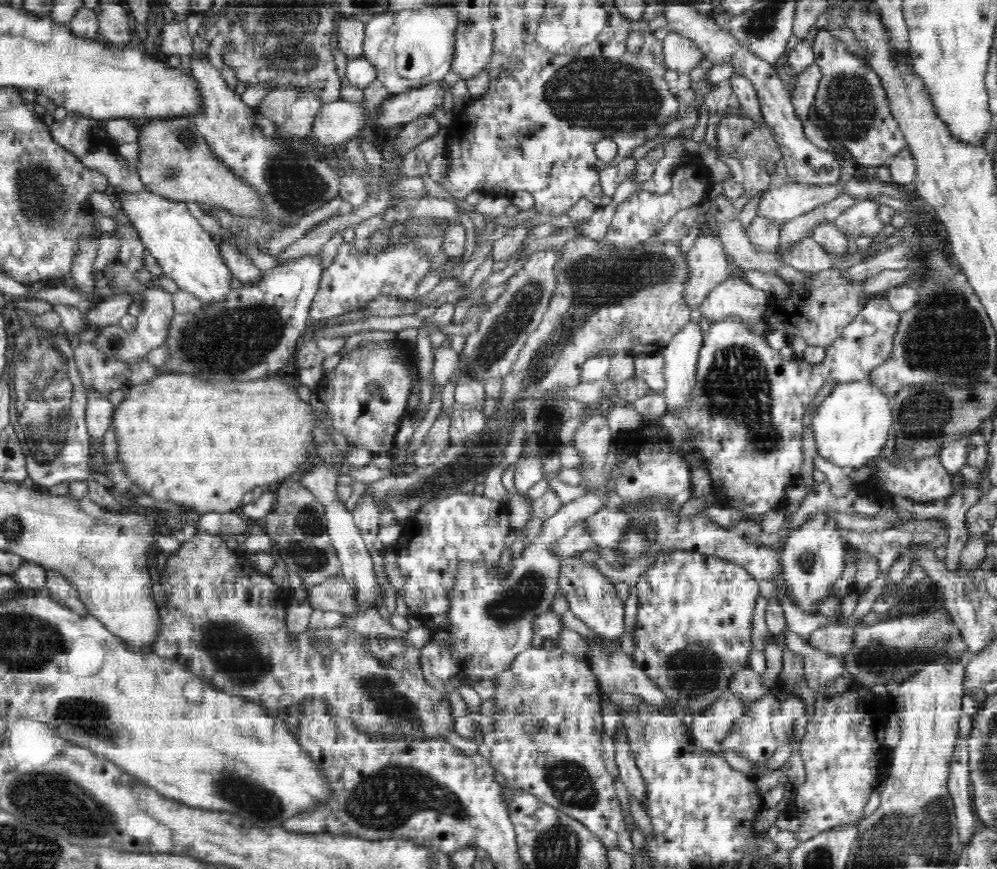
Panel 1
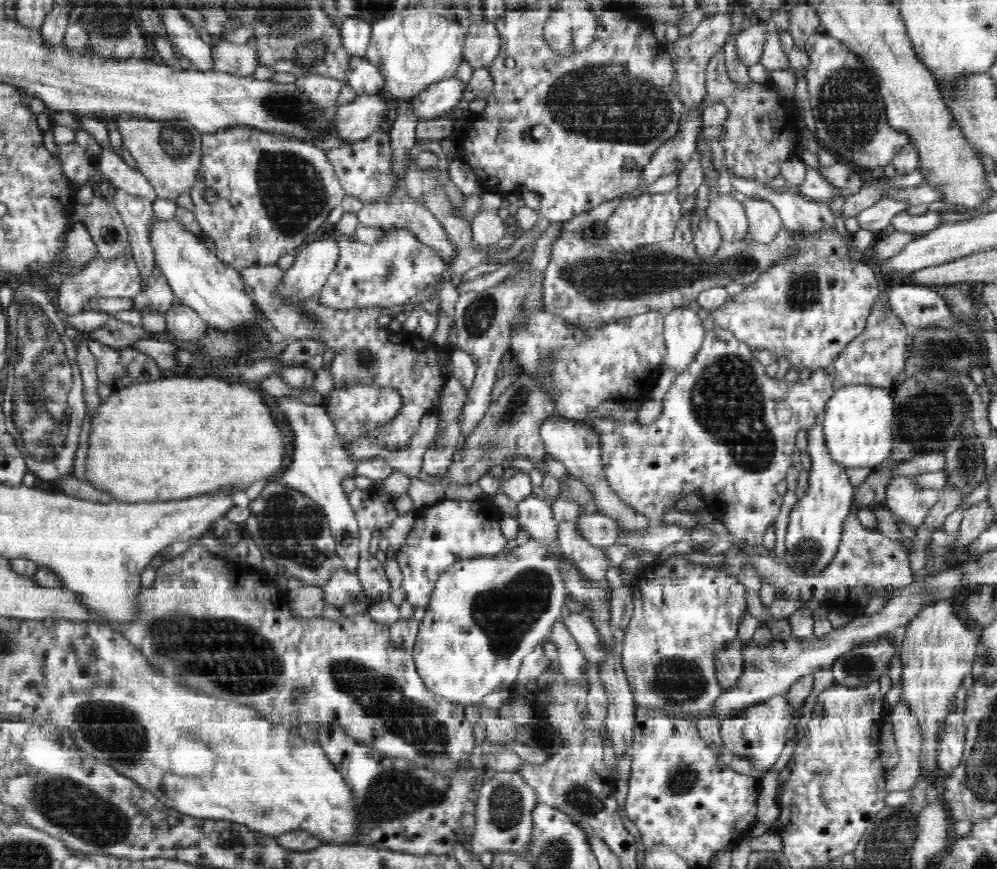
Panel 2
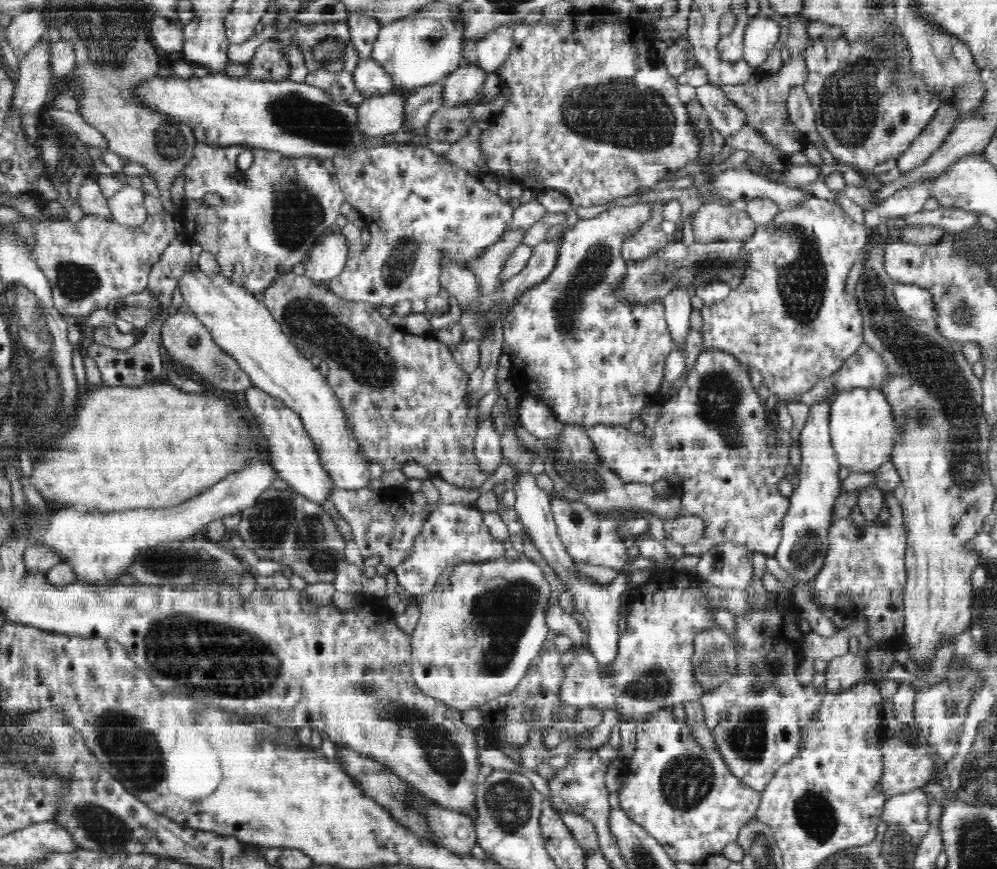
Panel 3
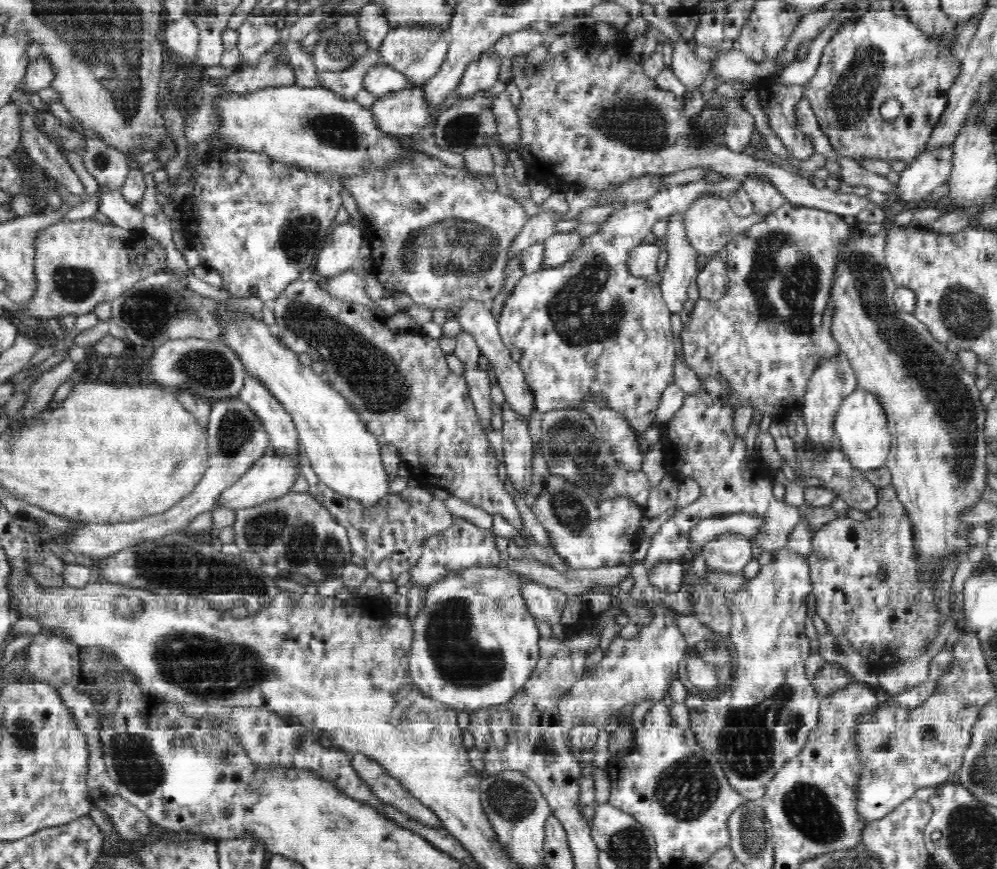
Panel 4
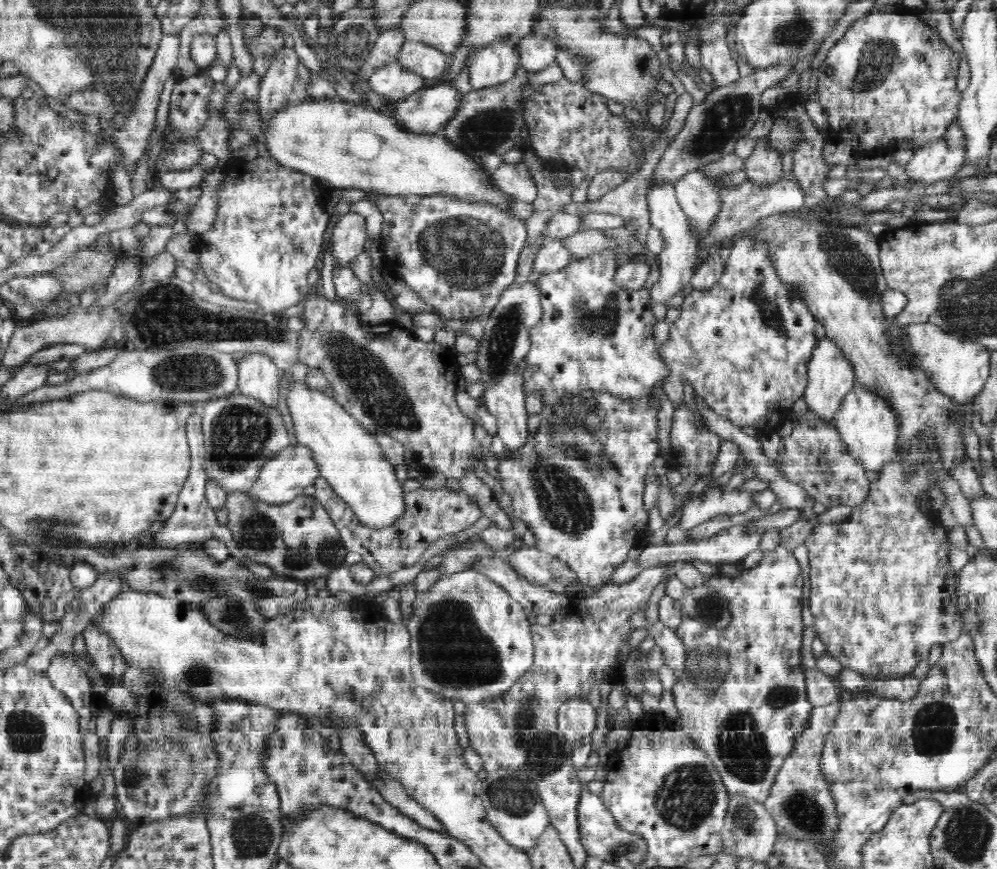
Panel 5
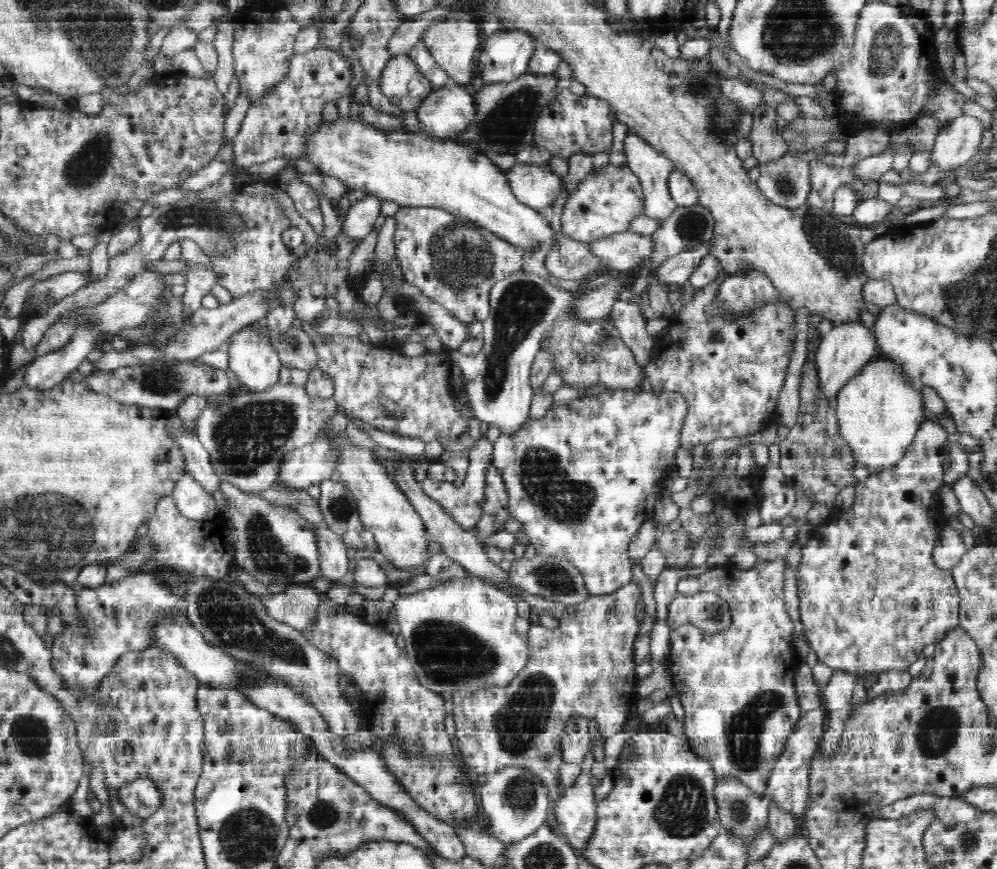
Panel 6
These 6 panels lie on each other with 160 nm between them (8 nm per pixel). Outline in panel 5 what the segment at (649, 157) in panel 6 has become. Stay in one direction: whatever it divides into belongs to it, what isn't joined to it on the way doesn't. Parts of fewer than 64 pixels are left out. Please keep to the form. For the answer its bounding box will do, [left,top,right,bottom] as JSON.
[647,181,698,304]

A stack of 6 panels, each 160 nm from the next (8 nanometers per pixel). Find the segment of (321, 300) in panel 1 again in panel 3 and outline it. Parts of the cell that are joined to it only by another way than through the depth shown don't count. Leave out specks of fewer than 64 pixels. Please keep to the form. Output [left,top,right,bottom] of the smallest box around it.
[325,142,514,306]

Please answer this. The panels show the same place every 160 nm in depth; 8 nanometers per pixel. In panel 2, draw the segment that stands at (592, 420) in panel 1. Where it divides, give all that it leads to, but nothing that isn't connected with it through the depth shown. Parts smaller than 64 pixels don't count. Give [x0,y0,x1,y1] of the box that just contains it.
[539,417,650,532]

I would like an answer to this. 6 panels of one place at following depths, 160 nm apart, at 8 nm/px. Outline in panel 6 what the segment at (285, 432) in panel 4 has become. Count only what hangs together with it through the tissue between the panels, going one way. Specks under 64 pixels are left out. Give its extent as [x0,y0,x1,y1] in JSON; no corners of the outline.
[229,327,282,391]

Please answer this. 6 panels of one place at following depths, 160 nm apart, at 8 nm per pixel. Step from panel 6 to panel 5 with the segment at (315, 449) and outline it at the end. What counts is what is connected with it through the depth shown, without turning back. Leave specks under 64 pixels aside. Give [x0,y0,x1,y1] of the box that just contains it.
[246,443,320,504]

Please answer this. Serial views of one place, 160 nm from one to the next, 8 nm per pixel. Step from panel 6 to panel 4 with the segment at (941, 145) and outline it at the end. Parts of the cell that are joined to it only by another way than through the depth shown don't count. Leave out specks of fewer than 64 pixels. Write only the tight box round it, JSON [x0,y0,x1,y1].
[896,145,953,202]

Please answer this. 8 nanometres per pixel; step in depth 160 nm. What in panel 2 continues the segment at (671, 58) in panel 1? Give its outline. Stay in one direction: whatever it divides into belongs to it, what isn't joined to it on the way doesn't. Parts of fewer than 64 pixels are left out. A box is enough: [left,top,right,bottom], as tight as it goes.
[672,12,731,111]

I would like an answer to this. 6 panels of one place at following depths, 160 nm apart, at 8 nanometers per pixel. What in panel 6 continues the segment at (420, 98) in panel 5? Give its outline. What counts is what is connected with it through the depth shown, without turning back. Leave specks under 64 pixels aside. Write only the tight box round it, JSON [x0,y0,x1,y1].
[416,83,477,140]

